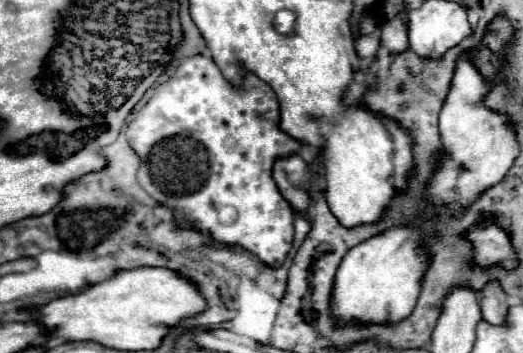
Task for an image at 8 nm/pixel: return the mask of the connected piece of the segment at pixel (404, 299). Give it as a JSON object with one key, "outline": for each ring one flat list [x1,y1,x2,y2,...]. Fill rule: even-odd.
{"outline":[[397,226,389,228,361,244,357,244,353,250,349,250,337,270,335,286,333,286,333,314,339,322,399,322,405,316,409,316,415,308,417,296,423,286,423,276,429,268,429,260,425,256,425,248,421,246,421,234,419,230,411,226]]}

